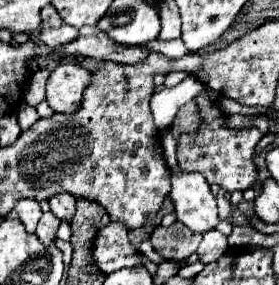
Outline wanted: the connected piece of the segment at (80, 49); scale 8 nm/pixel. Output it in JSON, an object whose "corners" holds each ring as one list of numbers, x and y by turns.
{"corners":[[81,27,79,39,65,45,59,53,45,55,43,59,63,57,63,55,81,55,81,57,93,57,93,59,99,59,99,61,135,65,135,63,145,61,149,53,151,51,145,45,121,45,121,43,115,43,113,39,109,39,97,27]]}

